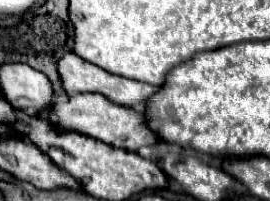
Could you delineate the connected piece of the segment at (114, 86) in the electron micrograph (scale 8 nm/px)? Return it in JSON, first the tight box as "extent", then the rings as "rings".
{"extent":[59,52,159,108],"rings":[[[69,52],[63,58],[63,62],[59,62],[59,74],[61,74],[63,88],[65,88],[67,94],[75,94],[75,92],[99,92],[99,94],[107,96],[111,102],[121,104],[121,106],[143,108],[143,104],[149,102],[149,98],[155,96],[155,92],[159,92],[157,86],[151,86],[151,84],[145,84],[145,82],[139,82],[139,80],[131,80],[131,78],[109,74],[103,68],[97,68],[95,64],[85,62],[83,58],[79,58],[73,52]]]}

